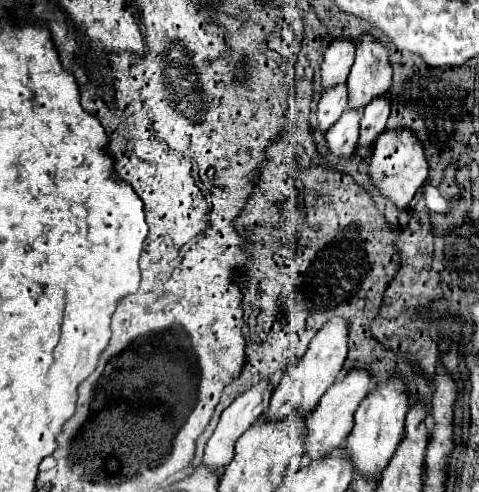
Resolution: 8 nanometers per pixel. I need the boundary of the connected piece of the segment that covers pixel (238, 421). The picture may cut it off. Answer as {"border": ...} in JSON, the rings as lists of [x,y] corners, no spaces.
{"border":[[[261,381],[257,385],[253,385],[249,391],[241,393],[221,415],[219,419],[219,425],[217,429],[213,431],[211,439],[207,441],[207,447],[205,447],[205,455],[203,455],[203,467],[207,467],[209,471],[217,473],[221,471],[221,467],[229,465],[229,459],[233,459],[233,447],[235,447],[235,441],[261,417],[261,413],[269,407],[269,397],[271,397],[271,383],[269,381]]]}

